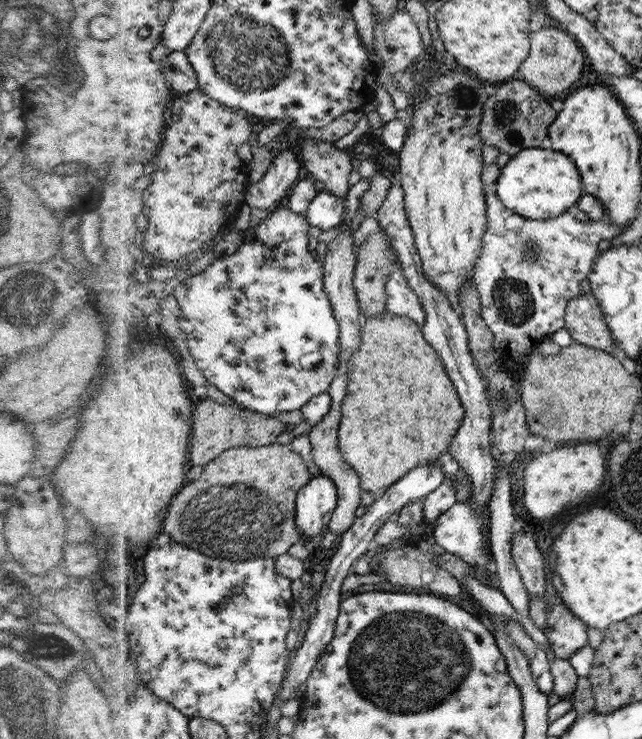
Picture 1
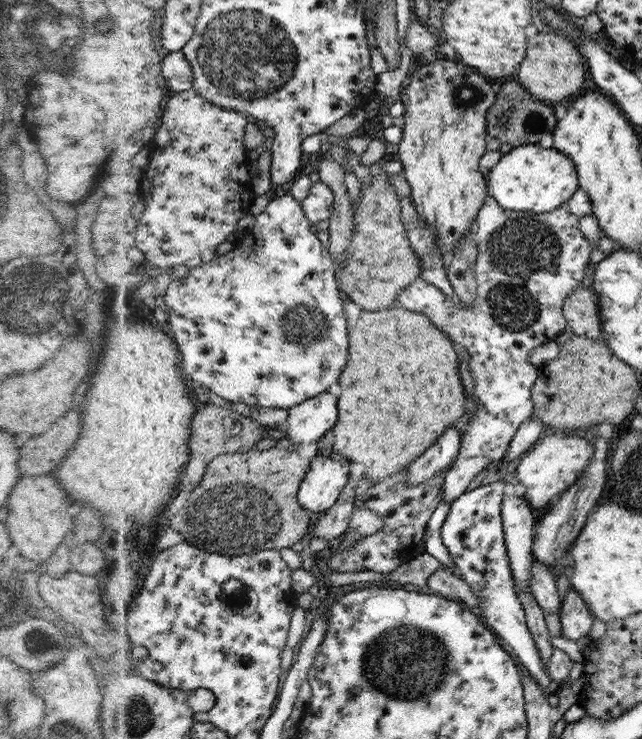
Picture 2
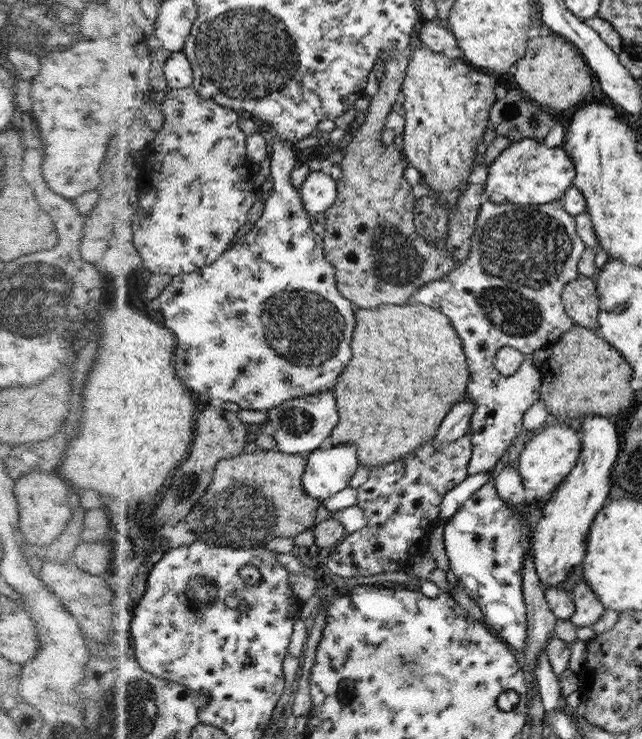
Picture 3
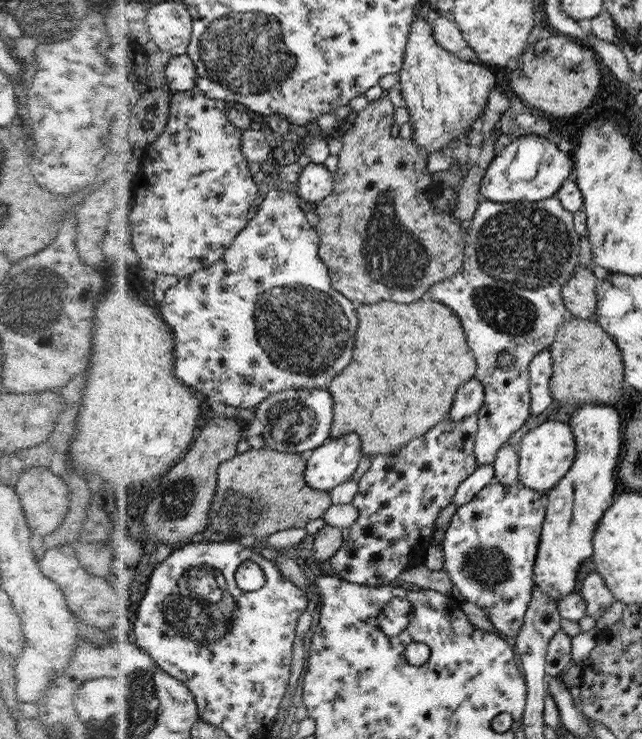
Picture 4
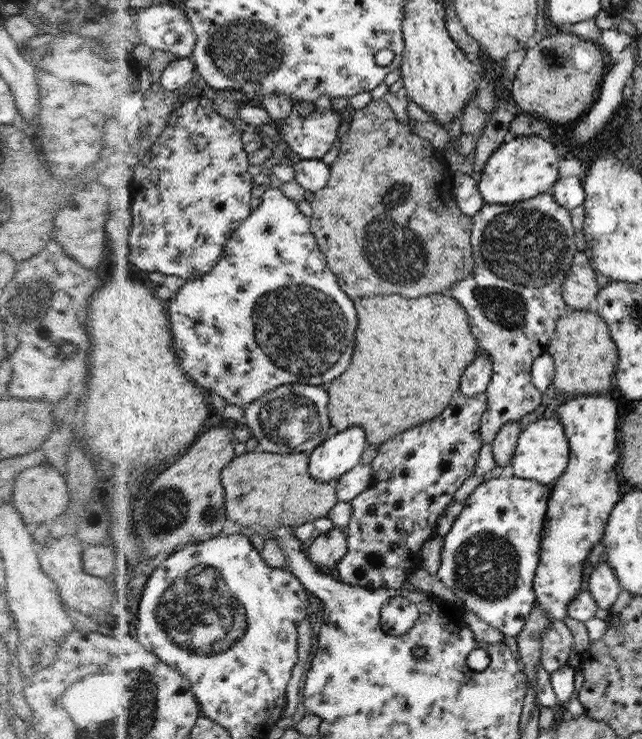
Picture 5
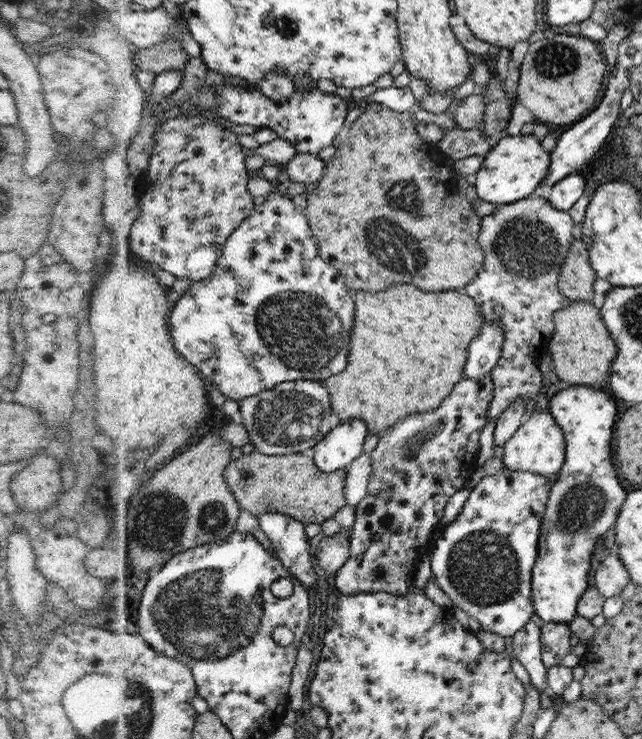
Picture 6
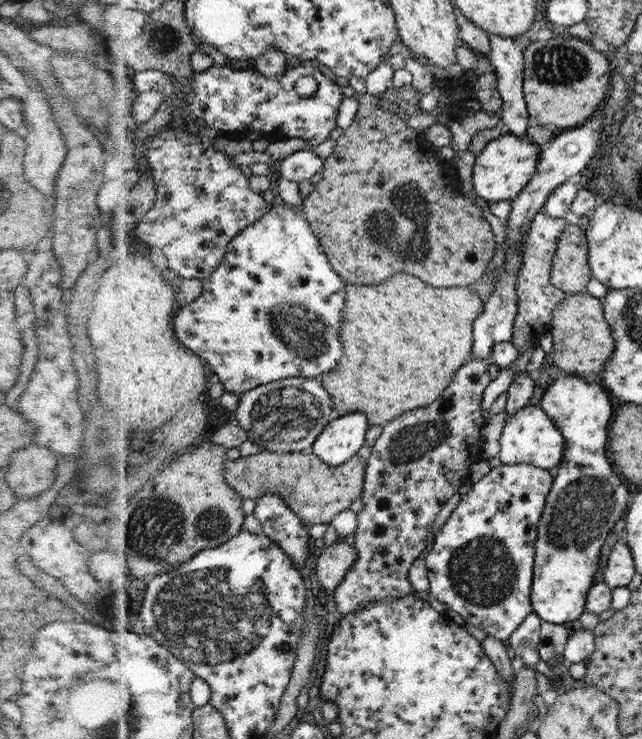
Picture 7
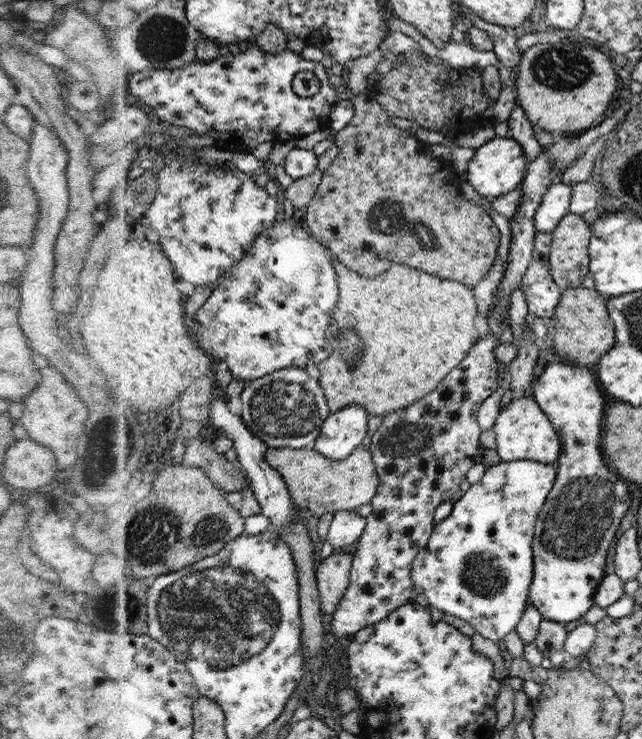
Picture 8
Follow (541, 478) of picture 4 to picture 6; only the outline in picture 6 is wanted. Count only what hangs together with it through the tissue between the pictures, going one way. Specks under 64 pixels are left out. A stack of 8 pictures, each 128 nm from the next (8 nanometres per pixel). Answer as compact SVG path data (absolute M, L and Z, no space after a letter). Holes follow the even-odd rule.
M534 412L524 424L503 445L503 455L501 459L505 468L510 470L528 470L536 474L550 476L562 468L565 461L566 441L564 433L554 417L546 412Z

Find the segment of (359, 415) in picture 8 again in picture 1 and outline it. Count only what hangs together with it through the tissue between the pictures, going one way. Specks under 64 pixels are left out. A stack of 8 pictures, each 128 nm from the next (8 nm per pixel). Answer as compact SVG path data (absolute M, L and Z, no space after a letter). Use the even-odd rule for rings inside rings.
M331 475L314 476L297 498L298 525L303 534L312 538L324 536L330 530L339 498L339 487Z

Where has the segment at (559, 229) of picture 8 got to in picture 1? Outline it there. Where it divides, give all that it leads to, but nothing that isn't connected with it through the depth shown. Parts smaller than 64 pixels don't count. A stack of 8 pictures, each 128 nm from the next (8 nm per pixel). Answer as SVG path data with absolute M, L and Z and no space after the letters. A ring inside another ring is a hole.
M591 292L568 302L565 328L576 343L608 353L614 350L614 335L607 325L602 307L598 306L596 297Z

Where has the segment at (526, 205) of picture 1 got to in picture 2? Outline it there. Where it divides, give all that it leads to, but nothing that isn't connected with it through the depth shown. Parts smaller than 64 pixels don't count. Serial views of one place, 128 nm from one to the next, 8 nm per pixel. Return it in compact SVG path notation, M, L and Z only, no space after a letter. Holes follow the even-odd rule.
M524 144L512 148L502 156L488 175L491 195L500 206L508 210L552 212L565 206L579 189L579 175L570 158L562 151L547 149L537 144Z

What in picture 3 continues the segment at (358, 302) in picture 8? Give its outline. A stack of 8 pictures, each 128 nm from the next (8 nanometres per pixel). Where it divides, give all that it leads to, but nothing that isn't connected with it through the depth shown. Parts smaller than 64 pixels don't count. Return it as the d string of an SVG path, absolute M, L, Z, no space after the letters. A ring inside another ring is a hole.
M416 302L360 308L354 342L354 360L334 392L340 402L341 421L333 433L334 444L359 446L362 464L370 468L412 454L433 439L444 416L466 395L471 368L462 339L443 311Z

